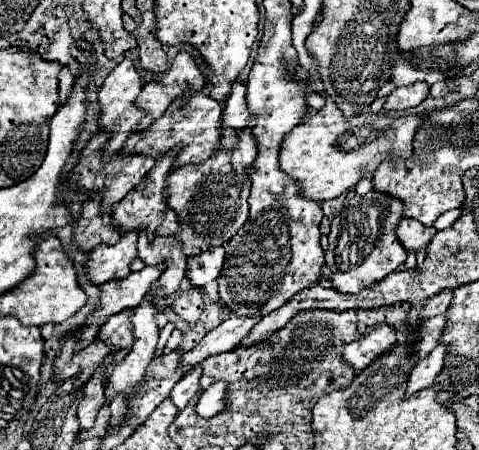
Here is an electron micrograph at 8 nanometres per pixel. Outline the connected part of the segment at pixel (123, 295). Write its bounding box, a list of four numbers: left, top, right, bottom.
[80,265,164,345]

